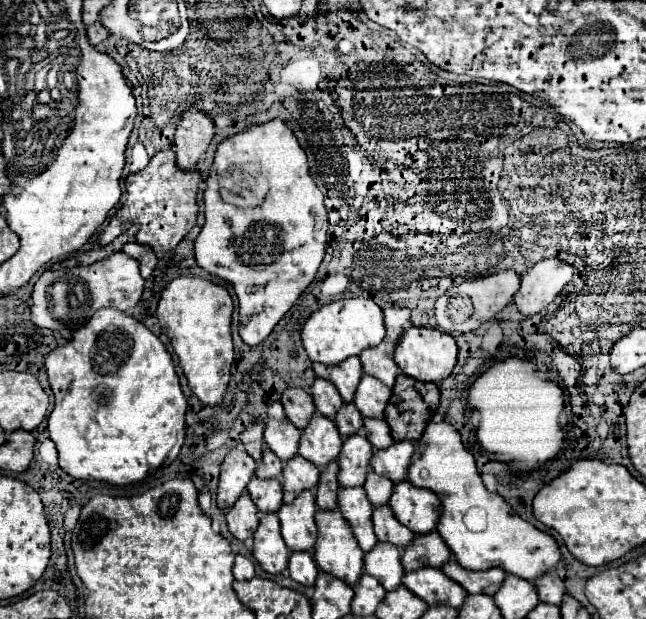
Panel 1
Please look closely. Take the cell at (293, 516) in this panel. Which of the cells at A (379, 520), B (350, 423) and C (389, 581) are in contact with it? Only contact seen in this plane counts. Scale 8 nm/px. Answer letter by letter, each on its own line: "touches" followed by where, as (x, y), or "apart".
A: apart
B: apart
C: apart

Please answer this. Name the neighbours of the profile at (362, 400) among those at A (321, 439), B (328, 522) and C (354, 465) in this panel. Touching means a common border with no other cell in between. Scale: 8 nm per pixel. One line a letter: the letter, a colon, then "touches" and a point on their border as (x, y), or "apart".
A: apart
B: apart
C: apart

